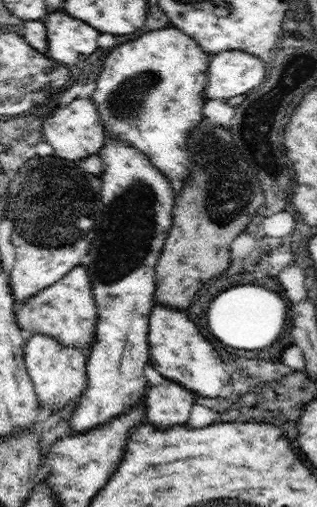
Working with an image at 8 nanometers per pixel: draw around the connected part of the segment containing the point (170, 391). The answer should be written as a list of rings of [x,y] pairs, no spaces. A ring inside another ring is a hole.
[[[169,379],[156,386],[149,385],[148,394],[143,398],[145,416],[158,429],[188,424],[195,396],[189,389]]]

